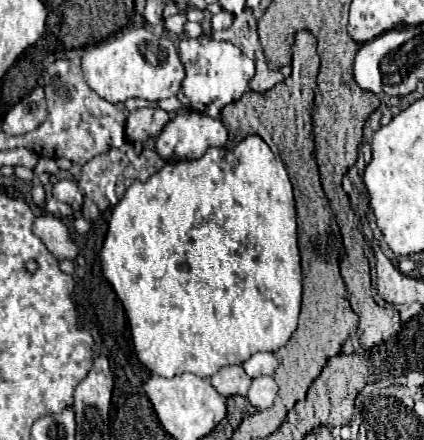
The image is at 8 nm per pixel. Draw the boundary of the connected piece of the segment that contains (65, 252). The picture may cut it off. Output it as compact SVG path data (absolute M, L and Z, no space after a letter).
M40 215L34 221L34 235L46 245L46 249L58 259L74 261L78 255L78 247L70 237L68 227L54 215Z

